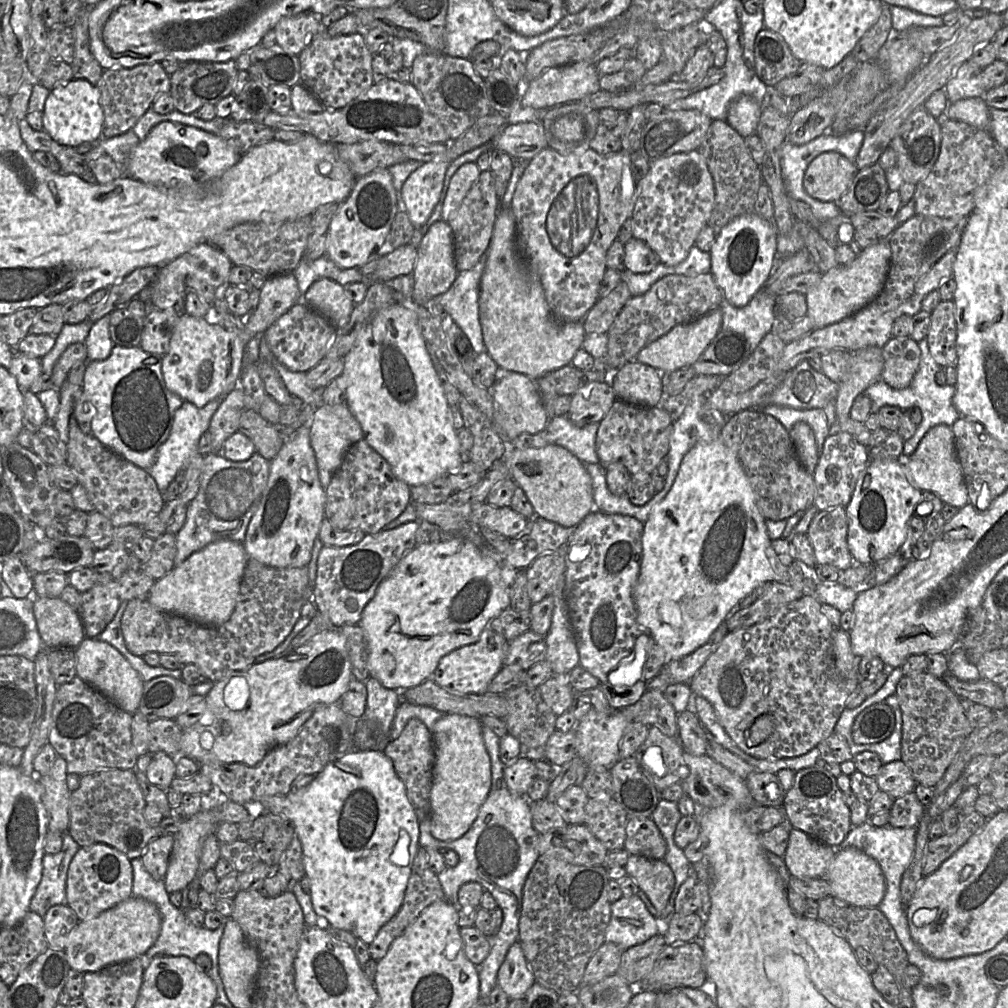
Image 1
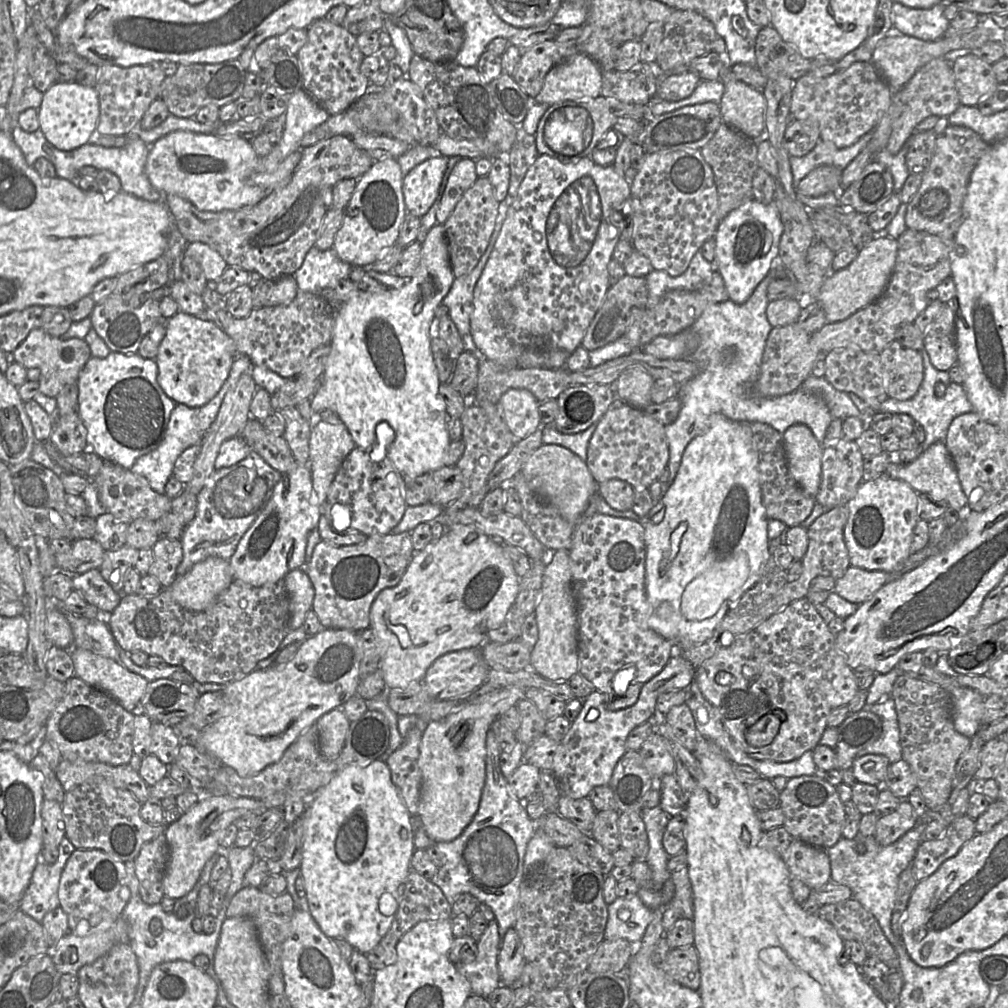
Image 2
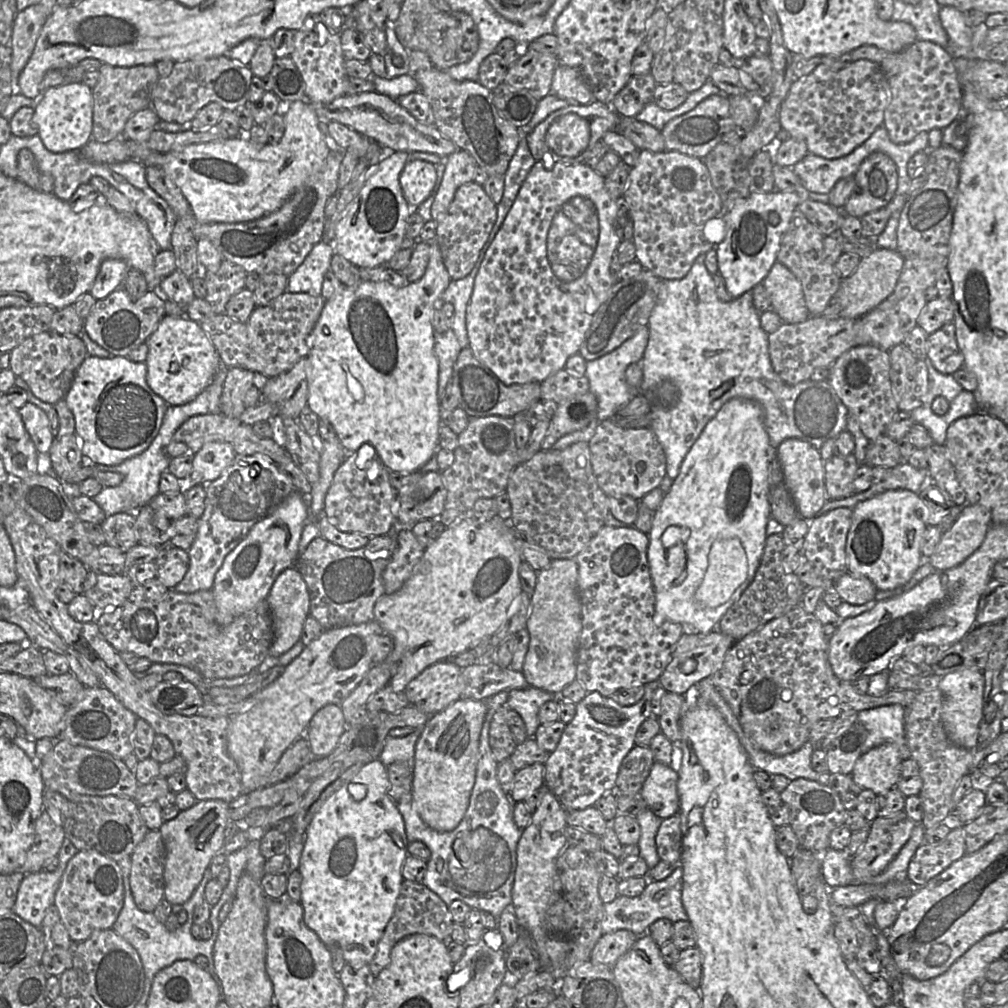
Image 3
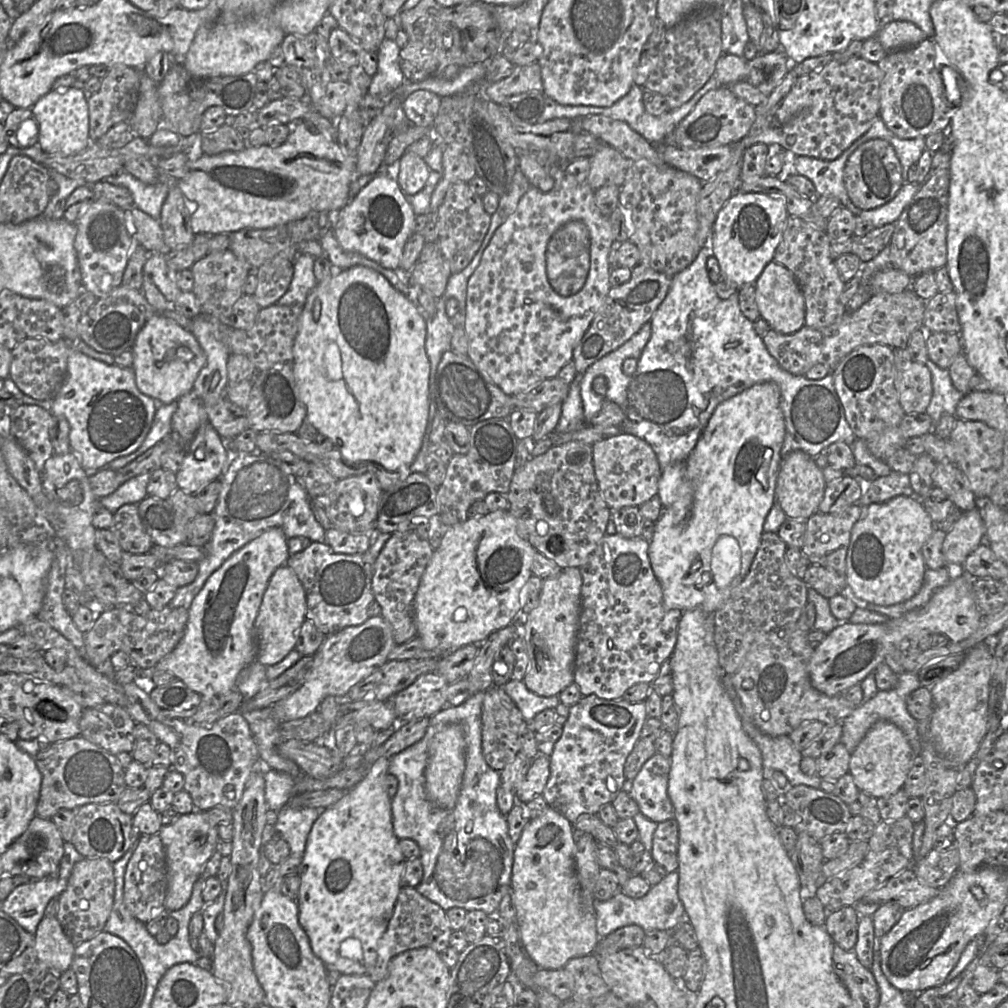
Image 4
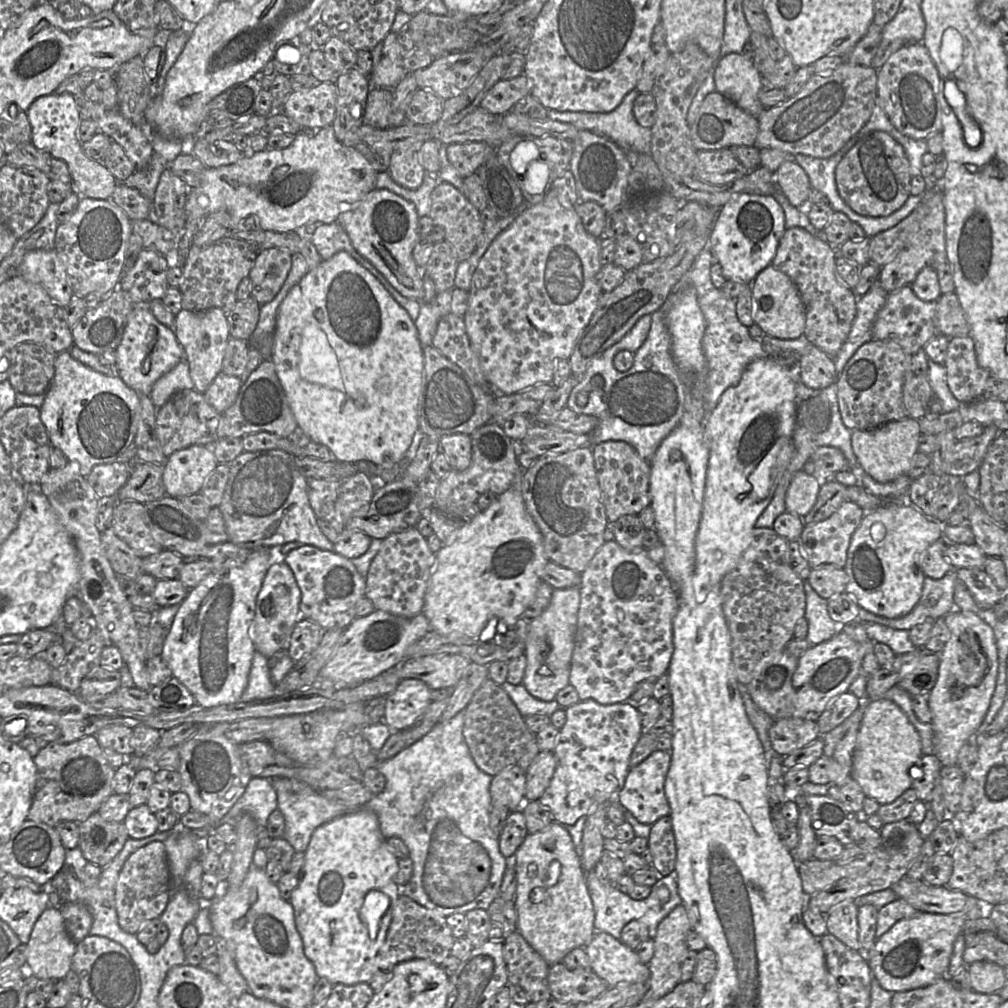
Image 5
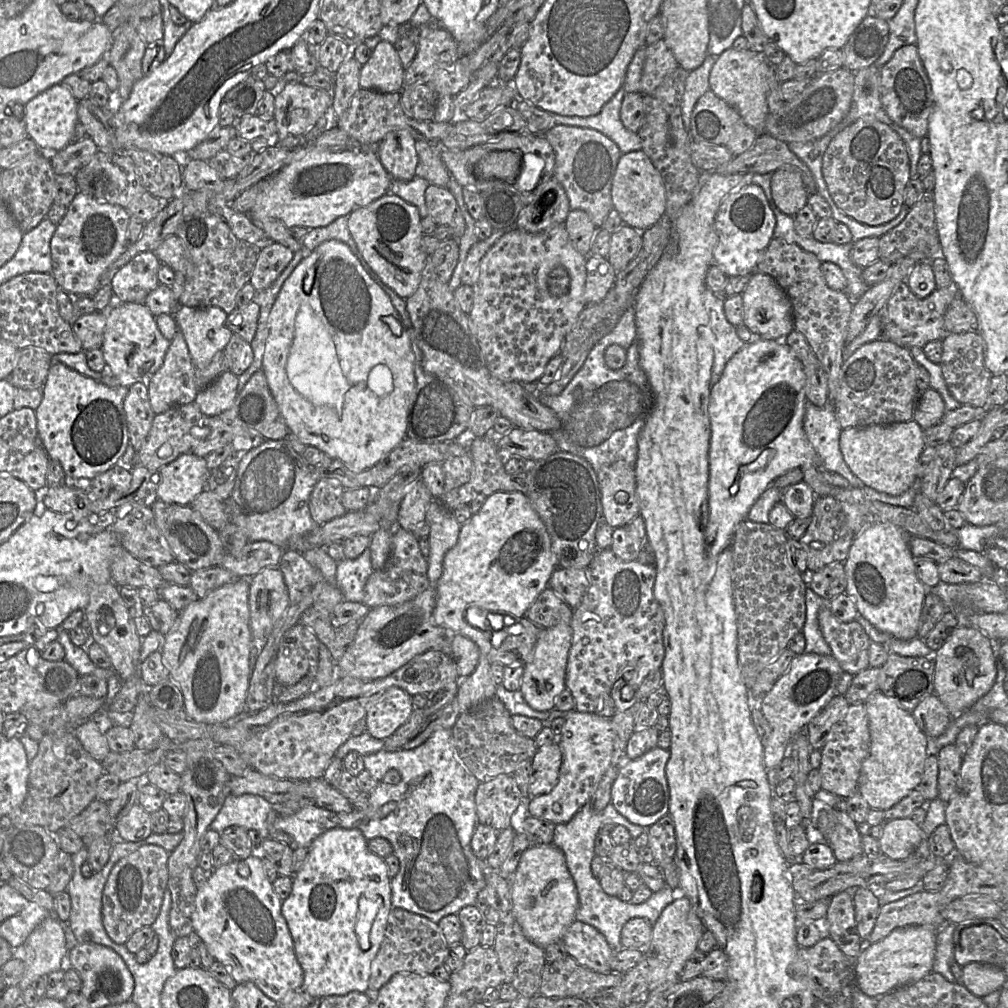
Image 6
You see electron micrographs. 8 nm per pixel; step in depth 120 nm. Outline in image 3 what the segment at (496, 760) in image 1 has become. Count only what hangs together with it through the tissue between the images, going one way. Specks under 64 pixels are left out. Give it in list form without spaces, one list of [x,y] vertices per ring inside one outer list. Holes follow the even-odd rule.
[[[527,687],[525,689],[515,689],[515,690],[511,690],[511,691],[501,691],[499,693],[497,693],[496,695],[490,697],[489,699],[486,700],[486,704],[487,704],[487,713],[486,713],[486,717],[481,729],[481,734],[480,734],[480,740],[479,740],[479,752],[478,752],[478,761],[477,761],[477,768],[476,768],[476,777],[475,777],[475,784],[473,786],[472,792],[471,792],[471,796],[470,796],[470,801],[469,801],[469,806],[467,808],[467,811],[463,817],[463,819],[461,820],[461,822],[459,823],[459,825],[452,831],[449,832],[439,832],[436,831],[432,828],[430,828],[428,825],[426,825],[424,823],[424,821],[421,819],[421,817],[419,816],[416,808],[415,808],[415,803],[413,800],[413,795],[412,793],[408,793],[403,795],[400,800],[397,803],[397,808],[399,810],[399,812],[401,813],[404,823],[405,823],[405,830],[406,830],[406,835],[407,835],[407,839],[410,842],[413,841],[421,841],[423,842],[431,851],[431,857],[427,862],[427,872],[424,876],[424,880],[423,880],[423,884],[425,886],[427,886],[431,891],[433,891],[434,893],[436,893],[448,906],[451,905],[454,901],[456,900],[460,900],[464,903],[466,903],[470,908],[472,909],[477,909],[479,911],[487,911],[489,913],[491,913],[493,915],[494,918],[496,918],[497,920],[497,929],[498,929],[498,919],[501,915],[501,913],[503,912],[503,910],[511,905],[512,903],[512,888],[513,888],[513,882],[514,882],[514,878],[515,878],[515,871],[516,871],[516,866],[517,866],[517,845],[519,842],[519,839],[521,837],[522,834],[522,829],[518,828],[517,825],[514,822],[513,819],[513,806],[514,806],[514,802],[511,800],[510,795],[507,795],[506,793],[504,793],[504,791],[502,790],[499,781],[498,781],[498,777],[497,777],[497,771],[498,771],[498,764],[492,754],[491,748],[490,748],[490,744],[489,744],[489,729],[490,729],[490,725],[491,725],[491,721],[492,718],[495,714],[495,712],[501,707],[501,706],[508,706],[510,709],[515,710],[522,718],[525,727],[526,727],[526,733],[528,738],[533,738],[538,727],[540,726],[539,723],[539,719],[538,719],[538,714],[540,711],[541,706],[548,702],[548,701],[553,701],[553,700],[558,700],[558,695],[560,694],[554,694],[554,693],[549,693],[546,692],[544,690],[538,689],[538,688],[534,688],[534,687]]]

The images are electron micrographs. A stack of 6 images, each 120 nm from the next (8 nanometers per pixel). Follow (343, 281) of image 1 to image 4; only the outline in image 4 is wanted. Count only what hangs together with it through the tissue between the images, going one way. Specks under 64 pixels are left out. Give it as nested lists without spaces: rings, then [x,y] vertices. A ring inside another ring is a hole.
[[[300,254],[295,259],[290,285],[277,304],[291,306],[305,303],[308,294],[318,283],[313,272],[314,260],[310,254]]]

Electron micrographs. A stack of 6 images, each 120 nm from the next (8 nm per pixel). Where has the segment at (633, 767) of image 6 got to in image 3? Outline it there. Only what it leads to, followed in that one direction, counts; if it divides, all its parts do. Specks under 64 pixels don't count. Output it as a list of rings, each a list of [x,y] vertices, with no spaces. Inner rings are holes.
[[[655,761],[643,783],[640,795],[647,809],[661,819],[679,813],[677,781],[678,773],[672,767]]]

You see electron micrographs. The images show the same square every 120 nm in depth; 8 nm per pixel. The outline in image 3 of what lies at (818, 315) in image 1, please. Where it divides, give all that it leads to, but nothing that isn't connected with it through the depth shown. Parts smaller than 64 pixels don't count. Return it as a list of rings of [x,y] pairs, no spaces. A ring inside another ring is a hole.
[[[876,248],[870,255],[861,258],[855,272],[842,279],[836,294],[842,303],[840,317],[858,319],[876,308],[895,289],[904,265],[904,258],[897,250]]]

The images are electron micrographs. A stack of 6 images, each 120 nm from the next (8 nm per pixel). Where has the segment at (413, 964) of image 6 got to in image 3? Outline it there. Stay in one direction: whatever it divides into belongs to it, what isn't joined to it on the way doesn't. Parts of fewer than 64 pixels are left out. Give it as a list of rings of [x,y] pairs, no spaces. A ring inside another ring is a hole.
[[[405,880],[402,883],[393,917],[389,921],[377,952],[370,963],[372,974],[377,977],[391,962],[391,953],[396,944],[414,934],[425,934],[449,943],[454,921],[449,906],[423,883]]]

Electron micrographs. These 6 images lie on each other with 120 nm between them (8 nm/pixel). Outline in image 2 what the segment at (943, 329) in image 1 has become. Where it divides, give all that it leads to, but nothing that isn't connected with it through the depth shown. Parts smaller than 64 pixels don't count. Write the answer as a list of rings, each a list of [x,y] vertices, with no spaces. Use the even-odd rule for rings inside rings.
[[[950,302],[944,303],[924,334],[924,349],[931,364],[938,370],[948,371],[957,364],[955,317]]]

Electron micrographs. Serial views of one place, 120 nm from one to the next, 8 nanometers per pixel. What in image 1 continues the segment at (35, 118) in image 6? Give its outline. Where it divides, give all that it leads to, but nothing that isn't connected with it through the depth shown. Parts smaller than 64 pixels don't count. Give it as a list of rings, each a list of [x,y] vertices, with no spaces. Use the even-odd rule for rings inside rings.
[[[73,78],[50,90],[42,113],[44,131],[60,145],[77,147],[84,142],[103,138],[104,113],[101,94],[96,85],[85,79]]]

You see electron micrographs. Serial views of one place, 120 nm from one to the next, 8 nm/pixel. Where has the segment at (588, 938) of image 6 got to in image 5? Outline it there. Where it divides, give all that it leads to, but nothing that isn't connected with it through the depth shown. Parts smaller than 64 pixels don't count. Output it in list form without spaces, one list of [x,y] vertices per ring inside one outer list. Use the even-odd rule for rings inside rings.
[[[594,931],[590,942],[584,947],[589,958],[590,970],[608,987],[619,983],[645,983],[650,975],[648,966],[619,939]]]

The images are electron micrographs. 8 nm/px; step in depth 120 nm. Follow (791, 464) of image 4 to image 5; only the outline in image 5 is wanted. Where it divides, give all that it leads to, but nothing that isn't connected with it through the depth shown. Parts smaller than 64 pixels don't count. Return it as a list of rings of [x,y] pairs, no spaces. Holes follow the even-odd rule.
[[[802,469],[795,472],[785,495],[786,511],[804,517],[816,503],[820,484]]]

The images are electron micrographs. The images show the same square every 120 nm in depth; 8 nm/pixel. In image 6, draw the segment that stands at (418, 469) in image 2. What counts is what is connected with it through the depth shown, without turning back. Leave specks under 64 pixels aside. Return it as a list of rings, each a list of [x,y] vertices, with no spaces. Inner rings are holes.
[[[328,240],[308,252],[285,280],[271,308],[267,322],[268,337],[265,343],[261,370],[266,376],[270,392],[290,434],[294,434],[303,444],[313,446],[326,453],[333,460],[341,461],[354,472],[362,472],[372,468],[406,439],[408,410],[413,400],[416,386],[414,352],[411,349],[408,329],[402,326],[401,335],[395,336],[389,326],[382,320],[382,317],[385,316],[401,319],[389,296],[371,279],[349,246],[339,240]],[[378,364],[387,366],[392,373],[393,391],[385,397],[375,395],[367,386],[369,372]],[[322,435],[328,437],[328,442],[322,440]]]

